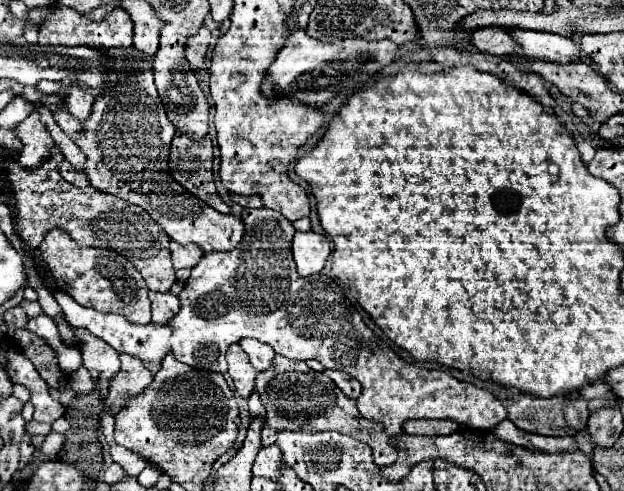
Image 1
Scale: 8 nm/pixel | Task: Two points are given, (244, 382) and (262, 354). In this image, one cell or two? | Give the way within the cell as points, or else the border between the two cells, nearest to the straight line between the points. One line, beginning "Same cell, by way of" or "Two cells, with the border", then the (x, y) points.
Two cells, with the border (239, 343), (239, 346), (247, 353), (251, 366), (258, 373)

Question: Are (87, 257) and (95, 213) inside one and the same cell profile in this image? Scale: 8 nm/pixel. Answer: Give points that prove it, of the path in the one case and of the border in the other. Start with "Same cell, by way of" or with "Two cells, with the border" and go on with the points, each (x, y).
Two cells, with the border (38, 248), (43, 238), (51, 230), (64, 230), (72, 239), (75, 239), (79, 246), (106, 248), (123, 255), (141, 273), (150, 291)

